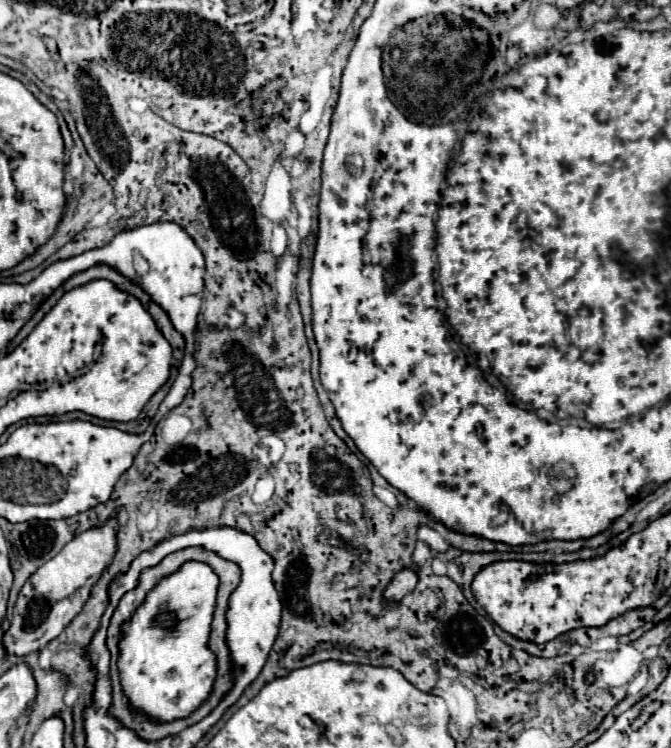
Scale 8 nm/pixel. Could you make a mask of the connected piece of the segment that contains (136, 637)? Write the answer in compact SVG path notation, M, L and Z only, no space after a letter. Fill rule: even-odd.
M184 563L148 593L146 603L124 625L118 669L132 709L146 713L150 719L174 721L188 717L210 695L216 677L216 655L208 649L208 633L216 591L218 577L206 563ZM164 611L176 621L174 627L156 623L156 617Z

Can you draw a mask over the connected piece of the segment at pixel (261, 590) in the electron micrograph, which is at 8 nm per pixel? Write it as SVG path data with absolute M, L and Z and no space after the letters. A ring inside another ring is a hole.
M218 527L218 529L204 529L202 533L184 533L184 535L176 535L176 537L170 537L170 539L166 539L166 541L160 541L152 551L144 551L144 553L140 553L136 559L134 559L134 563L130 565L130 569L128 569L128 573L124 573L124 575L118 575L116 577L116 581L112 583L112 587L110 587L110 607L108 607L108 611L104 613L104 617L102 617L102 627L96 631L96 635L94 635L94 639L92 639L92 645L90 645L90 649L88 649L88 653L96 653L98 655L98 661L94 663L94 667L96 667L97 677L94 683L93 690L93 701L92 705L89 707L94 707L96 711L98 711L98 703L94 703L94 691L96 691L96 683L111 683L110 681L110 651L108 651L108 647L106 647L106 631L108 631L108 625L110 625L110 617L112 617L112 613L114 613L114 609L116 609L116 605L118 605L118 601L120 601L120 597L124 595L124 593L128 593L130 589L136 589L136 585L138 585L138 577L140 577L140 573L144 571L144 569L148 569L148 567L154 567L154 565L158 565L166 555L170 555L170 553L174 553L174 551L180 551L180 549L186 549L186 547L204 547L206 551L212 551L212 553L216 553L216 555L220 555L222 559L228 559L228 561L232 561L232 563L236 563L238 567L240 567L240 571L242 571L242 579L240 579L240 583L238 583L238 587L236 587L236 591L232 591L232 595L230 595L230 599L228 599L228 611L226 611L226 623L228 623L228 629L226 629L226 644L230 650L230 661L232 661L232 677L234 677L234 685L232 685L232 689L220 699L220 703L218 703L218 707L206 717L206 719L214 719L214 721L218 721L222 717L222 713L232 705L232 703L236 703L238 701L238 697L242 695L242 691L258 677L258 673L262 671L262 667L264 667L264 663L266 663L266 659L268 659L268 653L270 653L270 649L272 649L272 645L274 645L274 639L276 639L276 635L278 635L278 627L280 627L280 613L282 613L282 605L280 605L280 599L278 599L278 593L276 593L276 589L274 589L274 583L272 583L272 577L270 577L270 573L272 573L272 569L274 569L274 561L272 561L272 557L268 555L268 553L264 553L262 549L260 549L260 545L256 543L256 539L252 537L252 535L248 535L248 533L242 533L242 531L236 531L236 529L230 529L230 527Z

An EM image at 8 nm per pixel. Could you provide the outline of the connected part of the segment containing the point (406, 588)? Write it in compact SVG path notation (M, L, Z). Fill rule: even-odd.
M402 569L400 573L394 575L394 579L388 583L386 591L384 591L384 599L388 603L400 603L404 599L404 595L412 593L412 589L416 587L416 573L410 569Z

